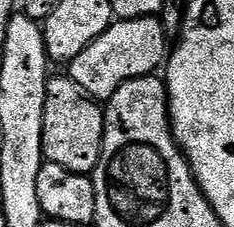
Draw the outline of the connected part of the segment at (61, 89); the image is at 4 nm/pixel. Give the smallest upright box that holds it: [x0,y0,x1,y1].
[42,74,104,176]

